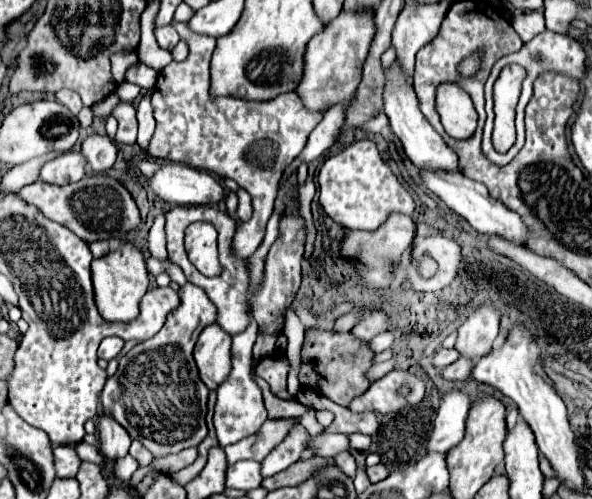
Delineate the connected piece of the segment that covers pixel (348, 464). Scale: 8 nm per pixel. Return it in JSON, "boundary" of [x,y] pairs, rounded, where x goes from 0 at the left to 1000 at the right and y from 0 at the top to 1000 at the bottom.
{"boundary":[[[576,906],[564,916],[568,932],[595,960],[600,954],[603,932],[591,906]]]}

